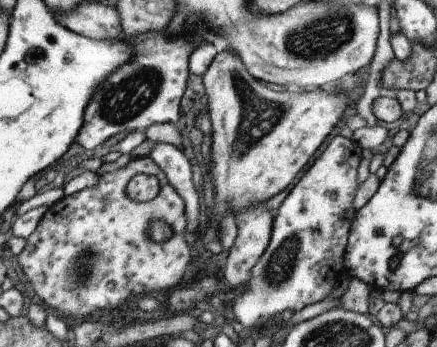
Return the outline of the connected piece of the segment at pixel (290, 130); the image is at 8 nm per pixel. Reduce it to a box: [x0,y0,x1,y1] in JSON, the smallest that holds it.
[197,46,351,255]

